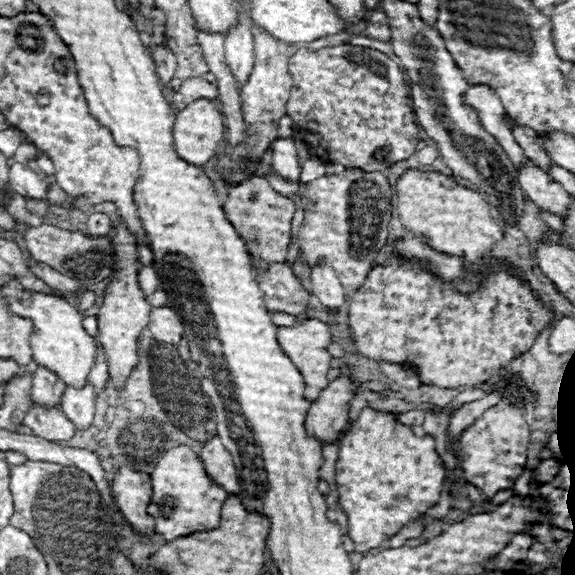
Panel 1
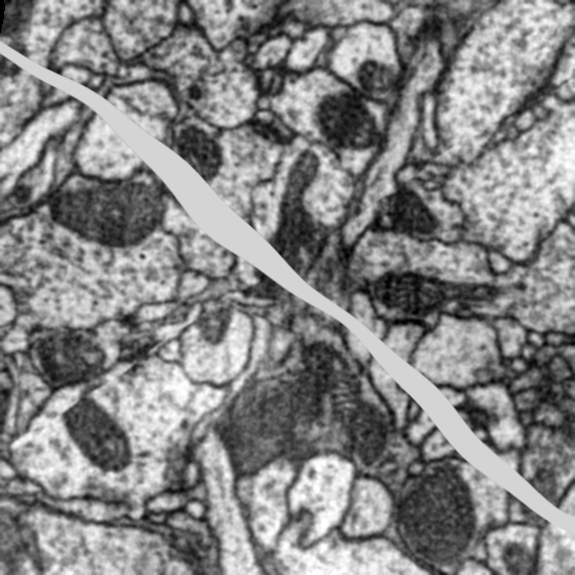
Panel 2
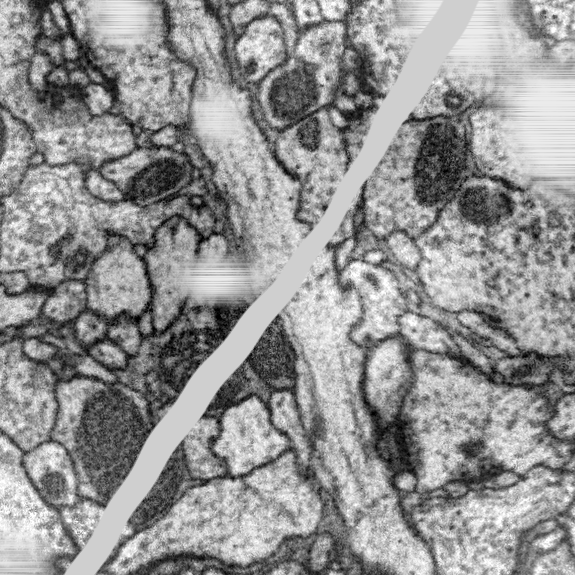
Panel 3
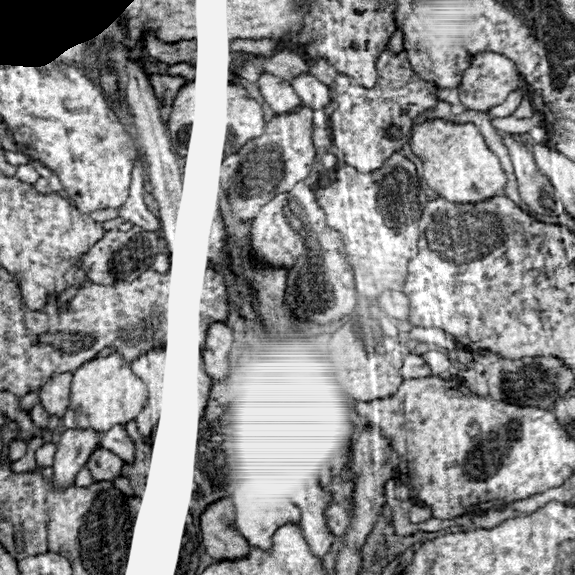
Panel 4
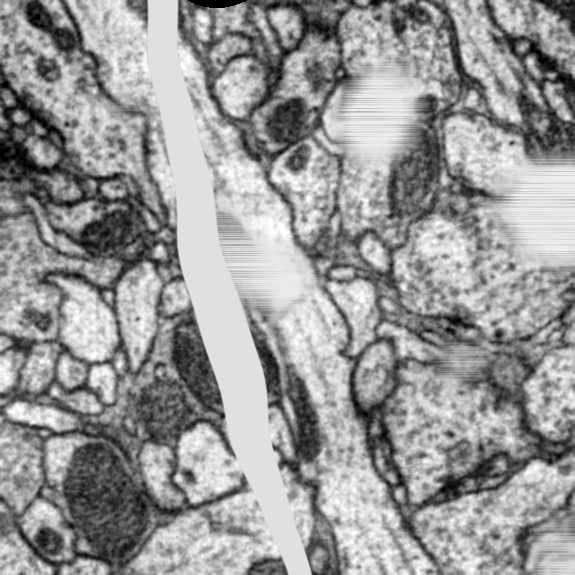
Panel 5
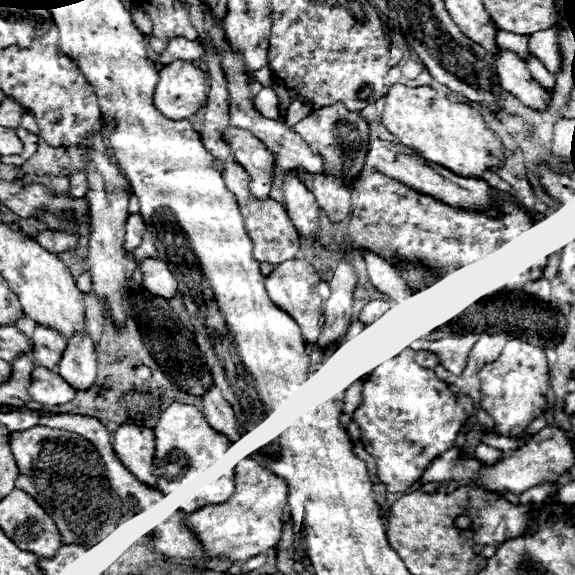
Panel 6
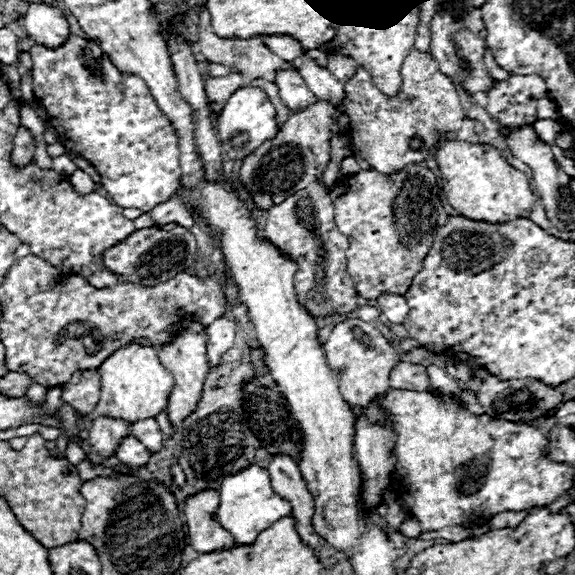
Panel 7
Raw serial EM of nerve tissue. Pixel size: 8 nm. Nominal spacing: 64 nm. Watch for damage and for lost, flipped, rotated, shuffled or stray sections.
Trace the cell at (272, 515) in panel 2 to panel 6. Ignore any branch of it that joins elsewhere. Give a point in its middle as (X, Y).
(219, 413)

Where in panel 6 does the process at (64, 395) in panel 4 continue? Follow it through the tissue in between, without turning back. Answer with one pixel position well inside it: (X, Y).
(15, 394)

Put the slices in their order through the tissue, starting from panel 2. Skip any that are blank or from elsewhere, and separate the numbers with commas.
2, 4, 7, 3, 5, 1, 6

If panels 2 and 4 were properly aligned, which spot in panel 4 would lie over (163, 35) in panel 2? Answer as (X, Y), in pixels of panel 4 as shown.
(418, 70)

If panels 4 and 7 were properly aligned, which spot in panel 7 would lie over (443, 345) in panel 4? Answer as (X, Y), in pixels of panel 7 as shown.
(441, 355)

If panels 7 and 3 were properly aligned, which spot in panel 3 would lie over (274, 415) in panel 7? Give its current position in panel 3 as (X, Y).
(281, 353)

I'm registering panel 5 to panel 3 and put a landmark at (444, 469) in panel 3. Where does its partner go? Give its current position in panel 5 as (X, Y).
(436, 473)

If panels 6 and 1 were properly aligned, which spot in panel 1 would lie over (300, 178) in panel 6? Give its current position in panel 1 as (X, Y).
(318, 238)

